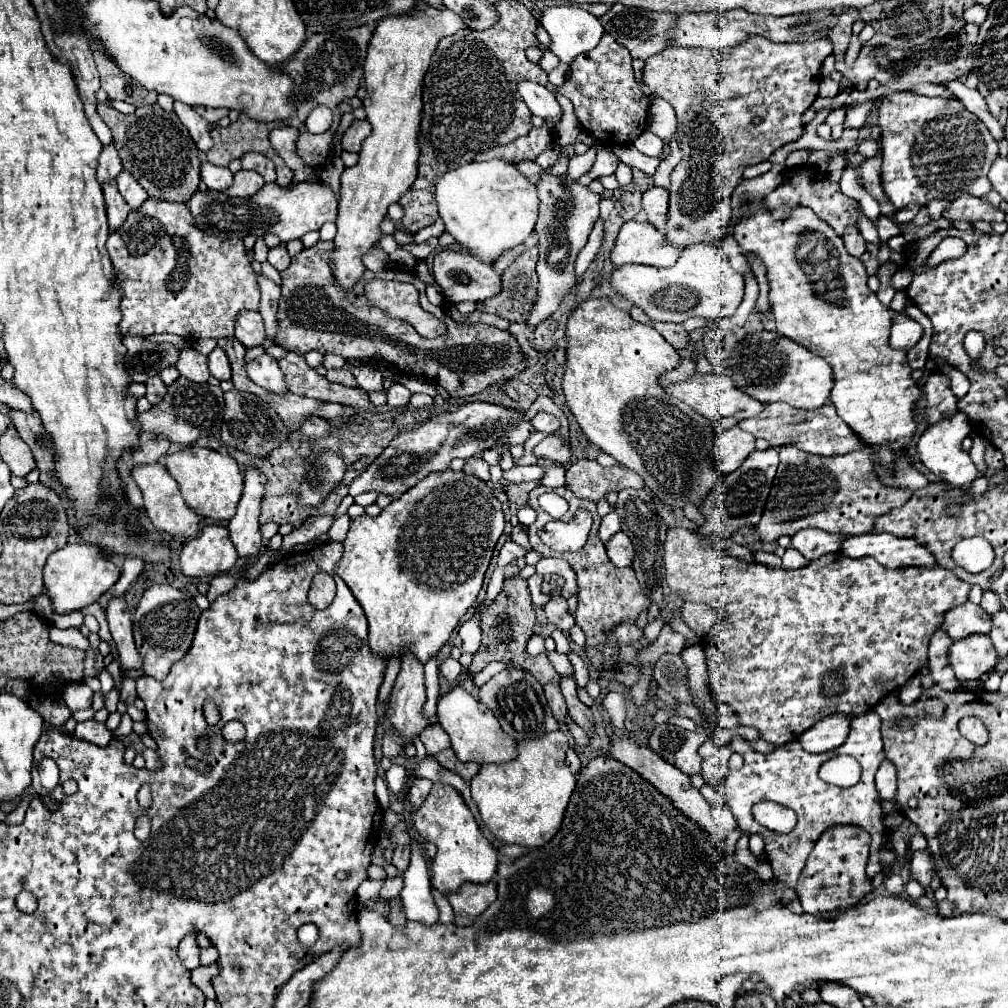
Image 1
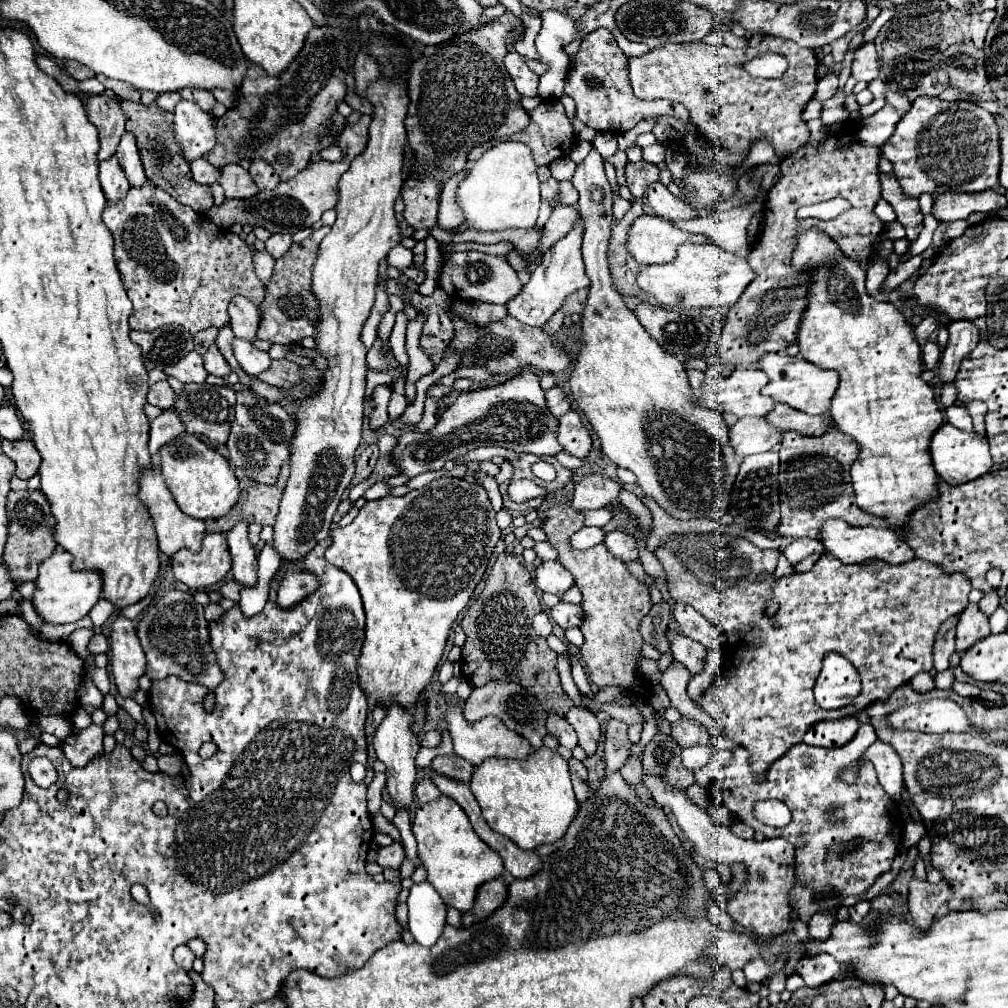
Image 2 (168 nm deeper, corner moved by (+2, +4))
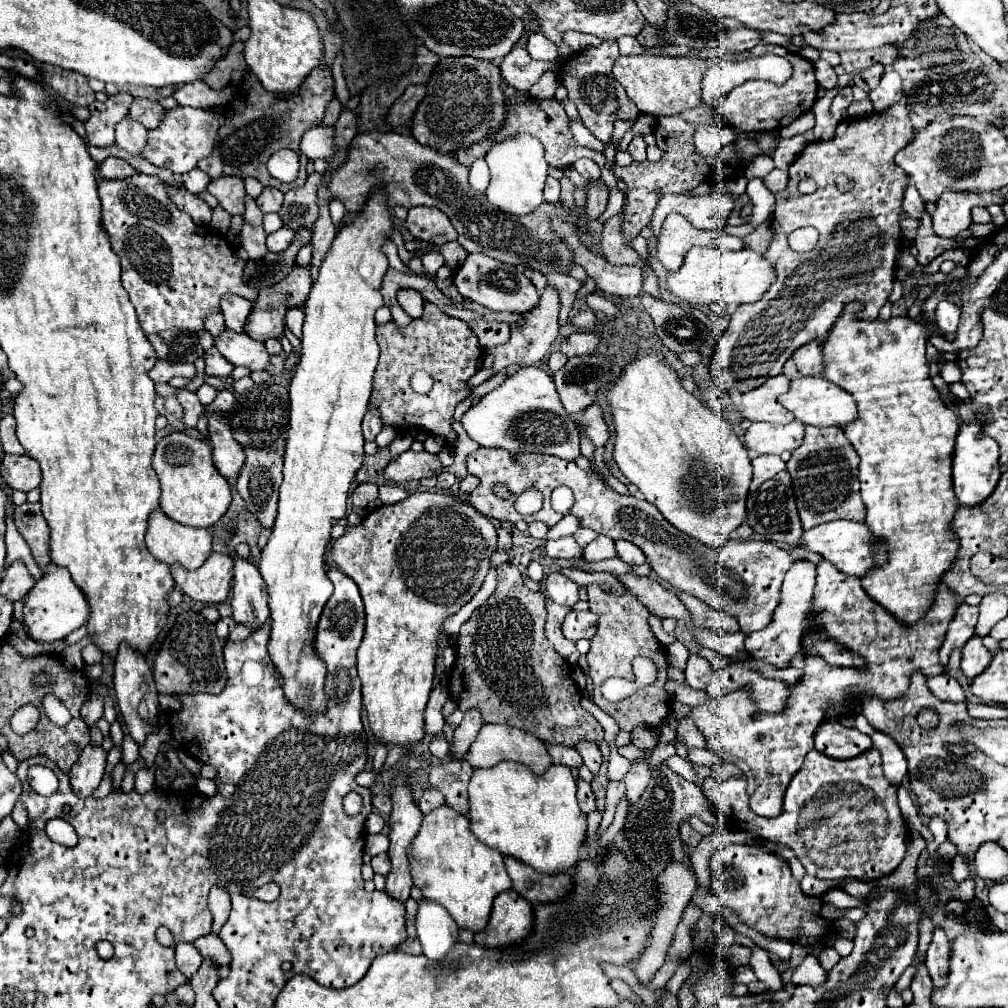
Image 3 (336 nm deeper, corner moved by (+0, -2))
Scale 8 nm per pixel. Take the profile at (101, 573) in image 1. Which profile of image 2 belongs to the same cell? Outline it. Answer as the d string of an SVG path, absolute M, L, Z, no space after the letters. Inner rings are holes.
M59 547L39 565L39 577L35 585L37 587L31 599L33 607L45 623L53 625L65 625L83 619L101 597L101 575L97 571L73 571L71 555Z

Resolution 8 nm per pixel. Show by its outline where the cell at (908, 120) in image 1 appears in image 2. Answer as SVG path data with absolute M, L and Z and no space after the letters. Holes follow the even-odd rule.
M919 97L915 99L909 113L901 117L895 127L895 133L883 145L883 157L887 157L895 167L895 177L901 183L905 195L919 197L923 193L941 195L941 193L975 193L993 189L999 185L997 175L1001 167L1001 145L999 145L999 127L993 115L981 109L977 103L969 101L941 101L937 97Z

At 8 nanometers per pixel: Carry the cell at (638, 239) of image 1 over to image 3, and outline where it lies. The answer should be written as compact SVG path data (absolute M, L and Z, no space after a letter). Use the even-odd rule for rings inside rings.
M677 213L669 215L657 235L657 251L655 257L667 271L677 271L683 263L685 253L691 247L727 247L727 249L743 249L743 239L729 235L725 229L701 231L689 225L685 217Z

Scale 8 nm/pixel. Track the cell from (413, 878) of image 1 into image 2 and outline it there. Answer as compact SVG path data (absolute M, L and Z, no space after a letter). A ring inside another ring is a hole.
M417 883L411 887L409 899L409 931L413 939L423 945L431 947L443 933L447 925L447 907L437 891L427 883Z

